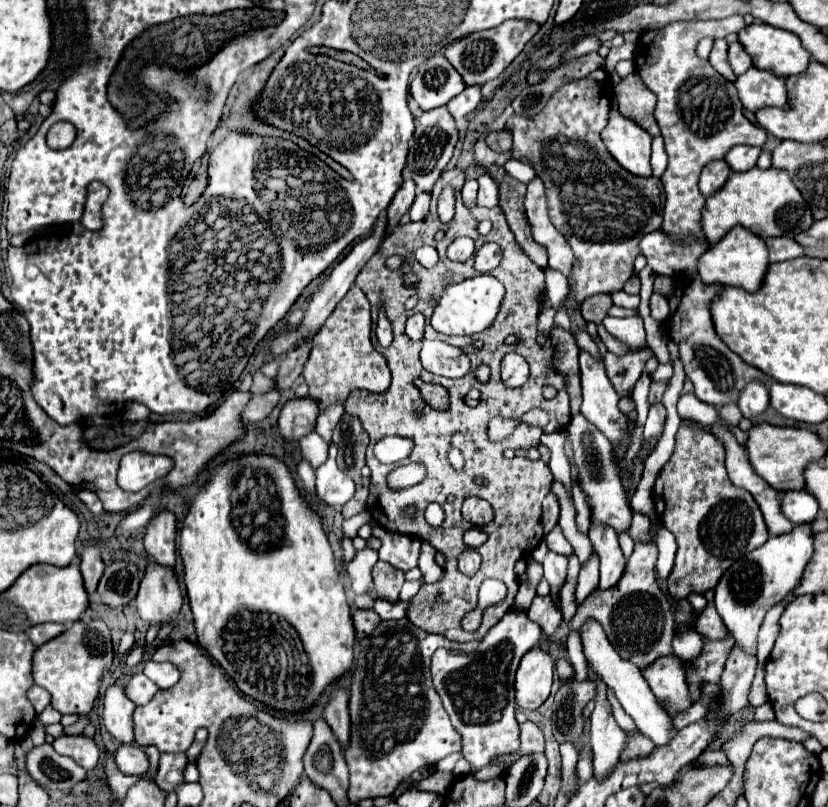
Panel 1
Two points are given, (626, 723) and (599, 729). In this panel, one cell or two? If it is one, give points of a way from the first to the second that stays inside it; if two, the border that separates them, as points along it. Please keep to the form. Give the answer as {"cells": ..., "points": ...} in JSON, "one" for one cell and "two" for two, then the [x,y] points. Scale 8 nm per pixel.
{"cells":"two","points":[[607,687],[607,699],[611,704],[615,721],[618,723],[619,727],[621,727],[621,729],[625,731],[626,734]]}

